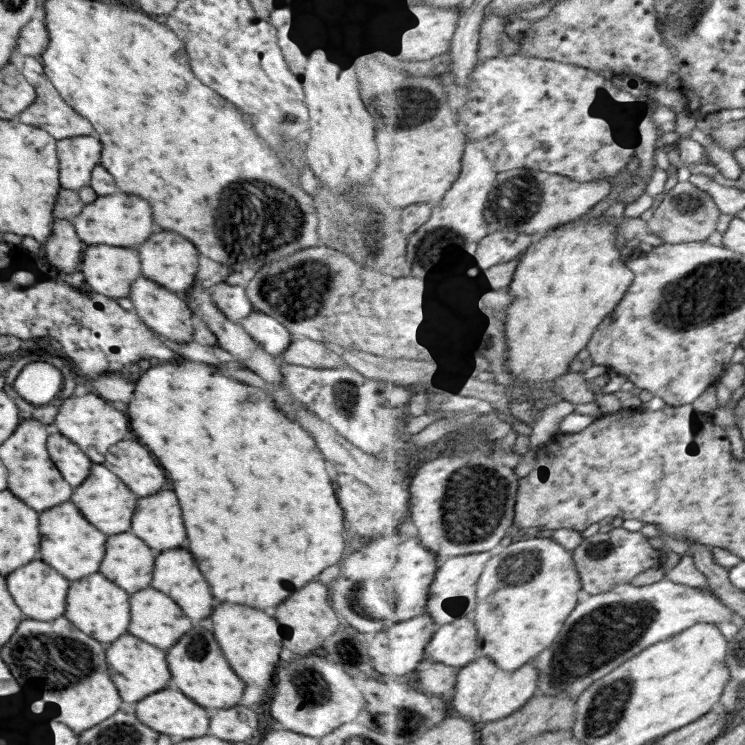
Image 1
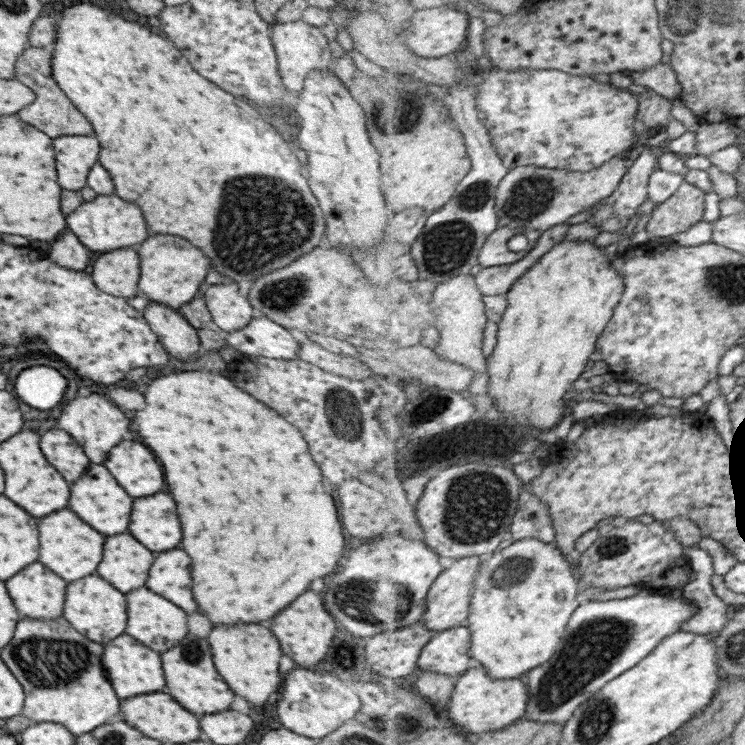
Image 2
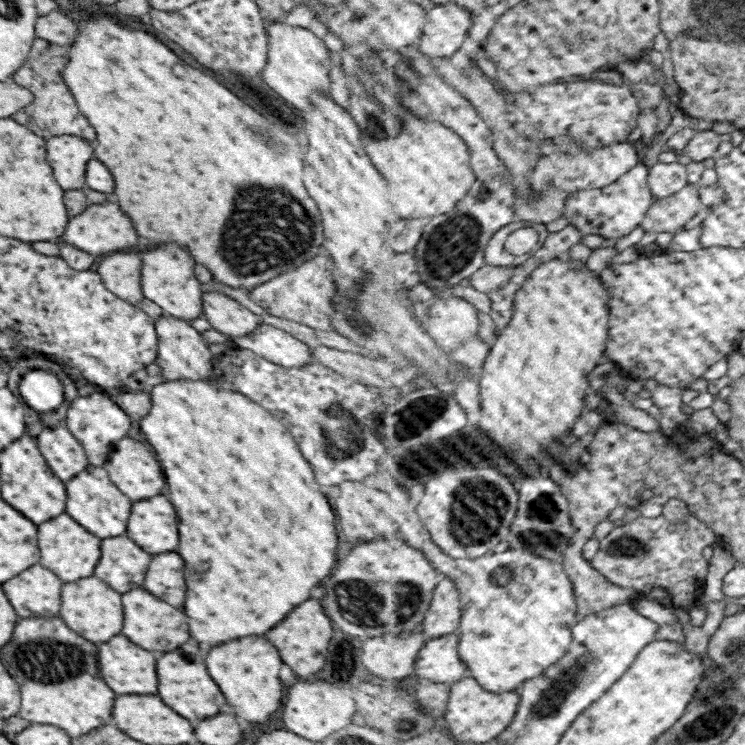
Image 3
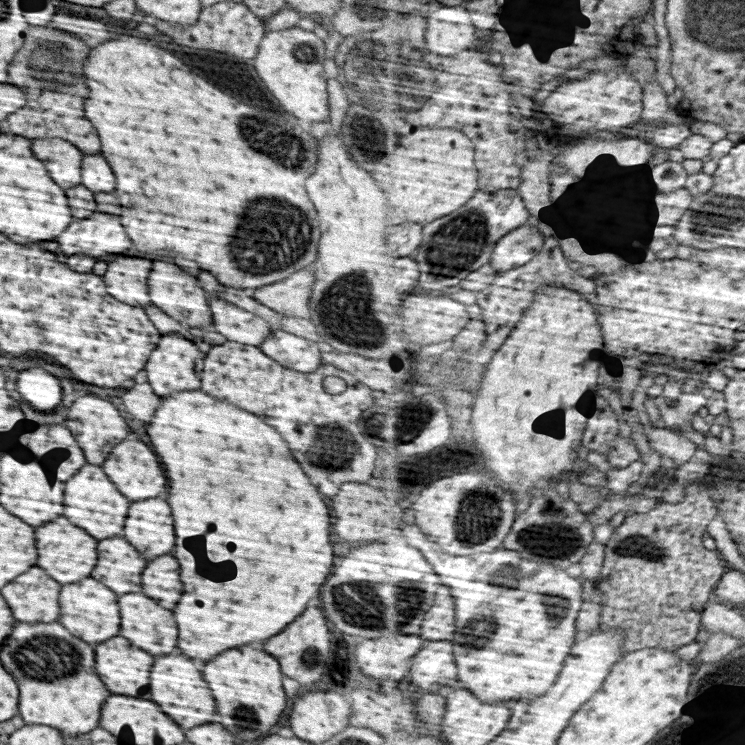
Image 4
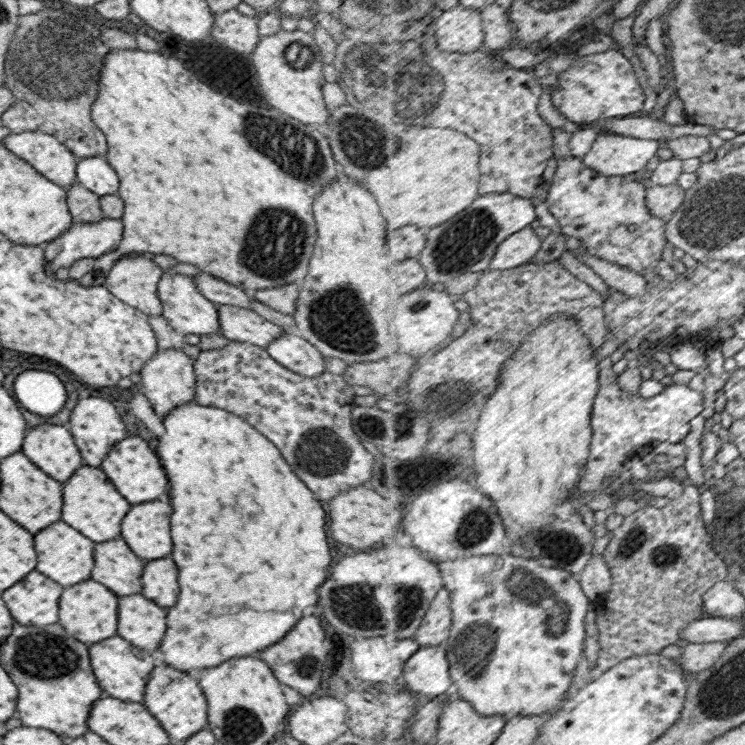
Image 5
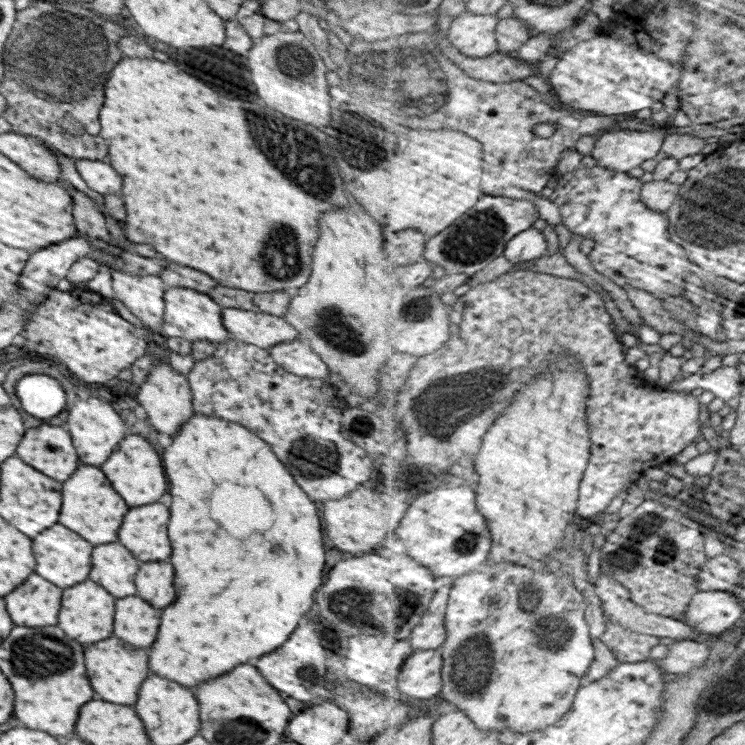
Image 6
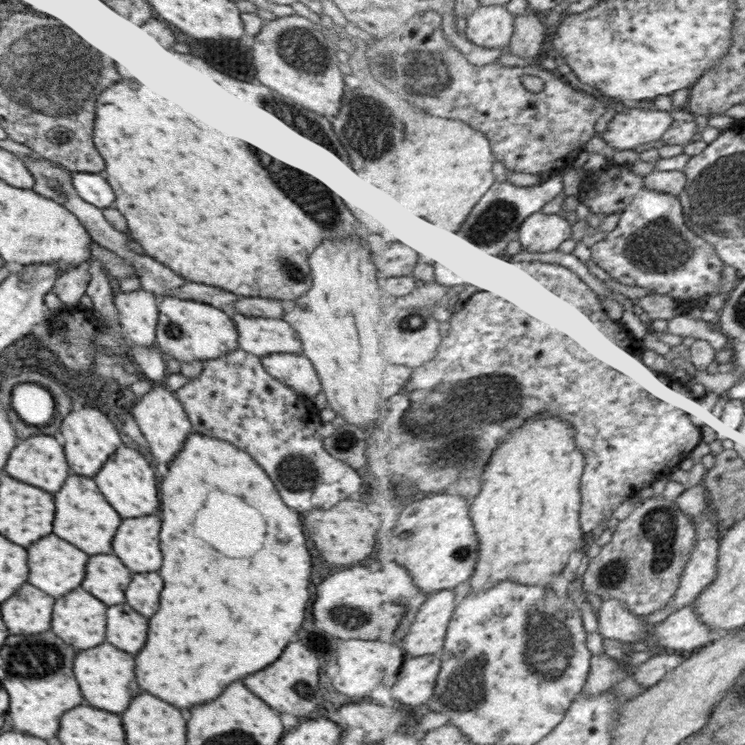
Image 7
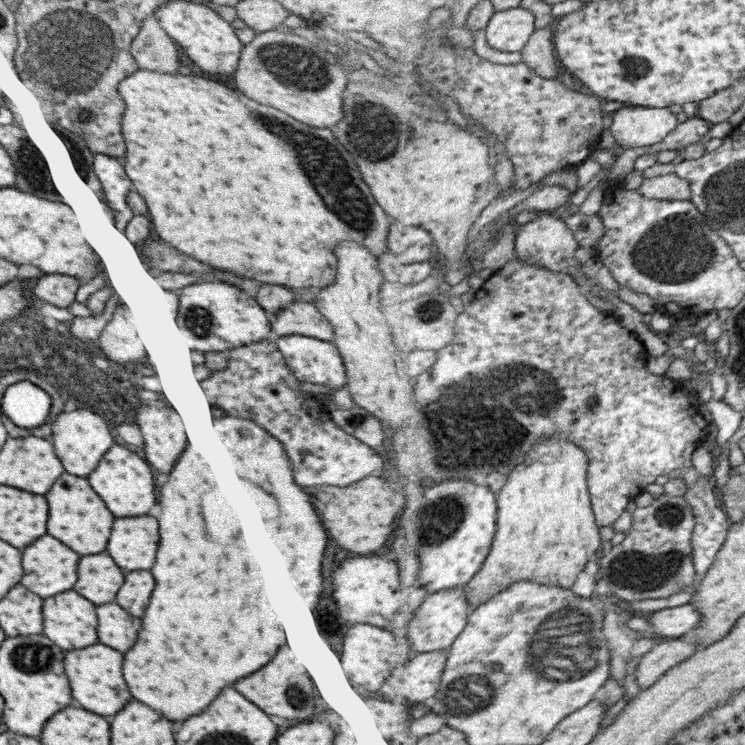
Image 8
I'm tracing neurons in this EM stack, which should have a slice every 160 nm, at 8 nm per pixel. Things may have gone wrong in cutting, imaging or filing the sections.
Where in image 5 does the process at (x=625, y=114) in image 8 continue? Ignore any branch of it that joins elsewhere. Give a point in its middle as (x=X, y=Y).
(x=614, y=155)

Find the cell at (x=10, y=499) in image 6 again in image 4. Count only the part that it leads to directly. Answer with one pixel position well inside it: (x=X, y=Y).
(x=25, y=488)

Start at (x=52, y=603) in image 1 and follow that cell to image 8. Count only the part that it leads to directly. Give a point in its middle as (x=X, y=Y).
(x=20, y=613)

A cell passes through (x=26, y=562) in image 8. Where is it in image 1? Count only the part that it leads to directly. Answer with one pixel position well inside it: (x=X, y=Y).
(x=68, y=543)

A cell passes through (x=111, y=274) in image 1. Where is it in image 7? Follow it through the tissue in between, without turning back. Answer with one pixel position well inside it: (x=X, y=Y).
(x=136, y=312)

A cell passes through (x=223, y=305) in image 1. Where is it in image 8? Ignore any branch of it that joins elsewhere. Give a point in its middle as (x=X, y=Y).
(x=297, y=319)

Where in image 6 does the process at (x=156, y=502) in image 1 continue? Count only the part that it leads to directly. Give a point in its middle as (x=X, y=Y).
(x=144, y=533)

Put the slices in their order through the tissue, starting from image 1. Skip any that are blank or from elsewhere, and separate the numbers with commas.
1, 2, 3, 4, 5, 6, 7, 8

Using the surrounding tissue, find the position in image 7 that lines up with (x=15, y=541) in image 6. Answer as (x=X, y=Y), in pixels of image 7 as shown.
(x=10, y=548)

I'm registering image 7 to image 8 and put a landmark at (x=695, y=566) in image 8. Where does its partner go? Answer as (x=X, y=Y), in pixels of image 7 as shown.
(x=678, y=579)

